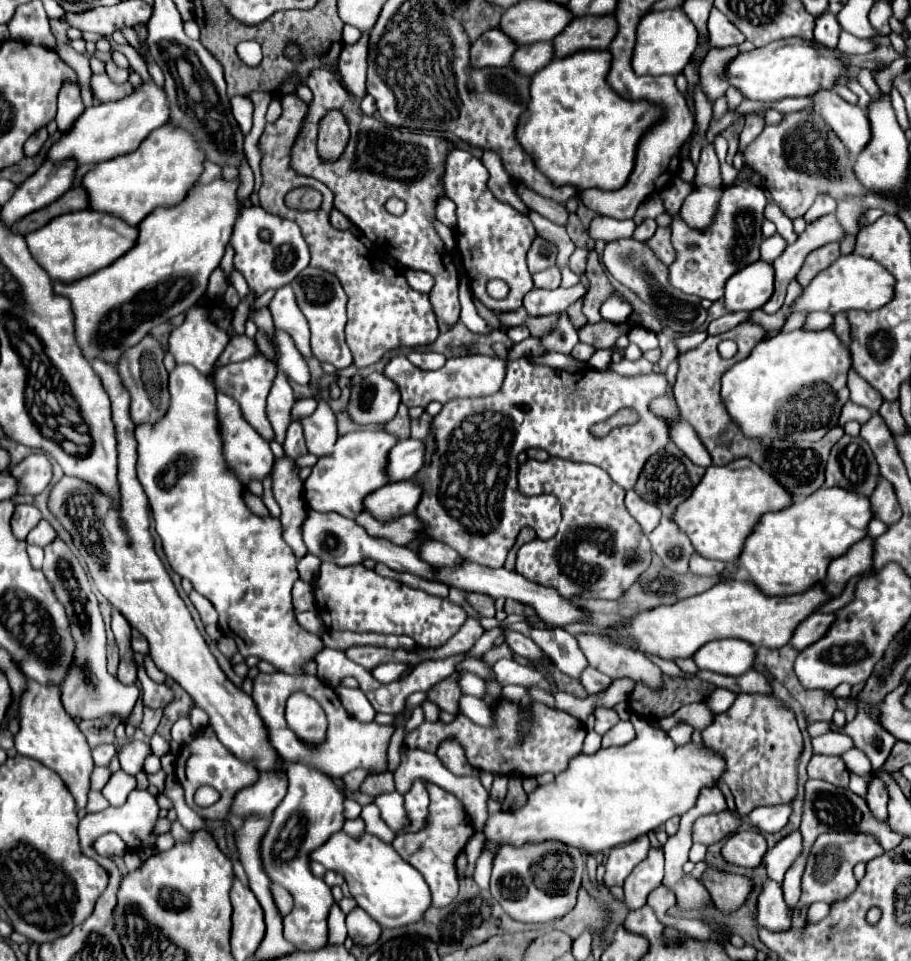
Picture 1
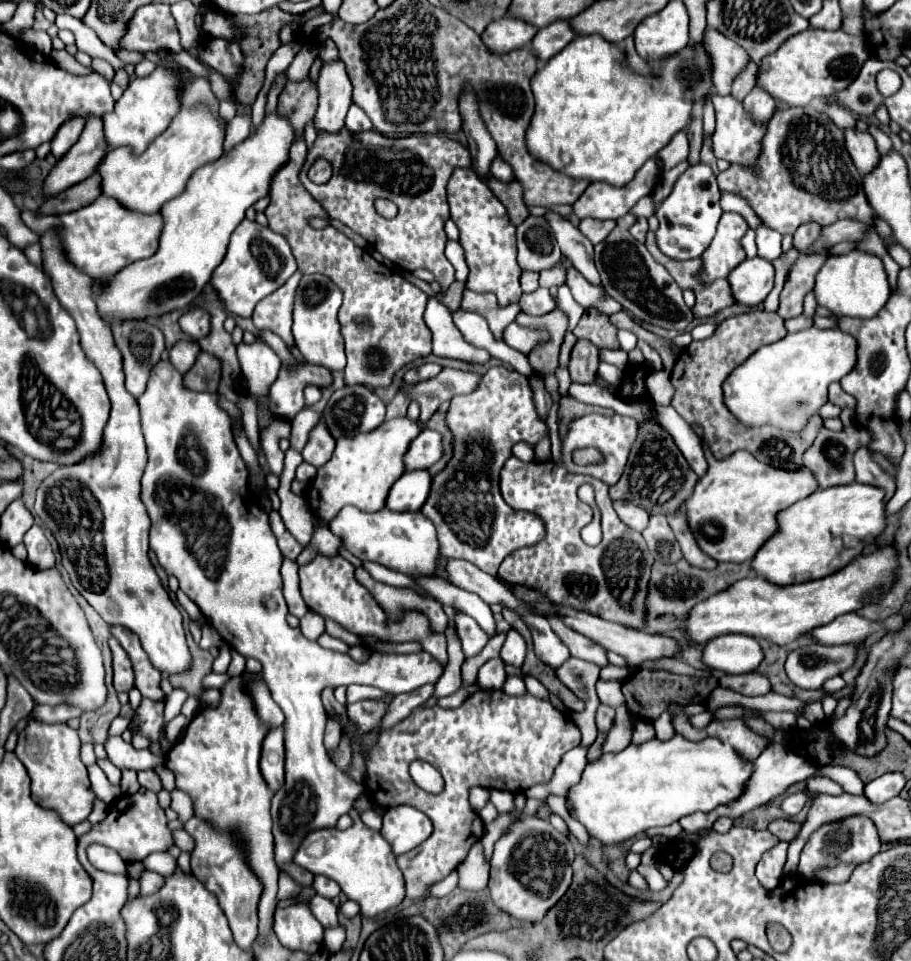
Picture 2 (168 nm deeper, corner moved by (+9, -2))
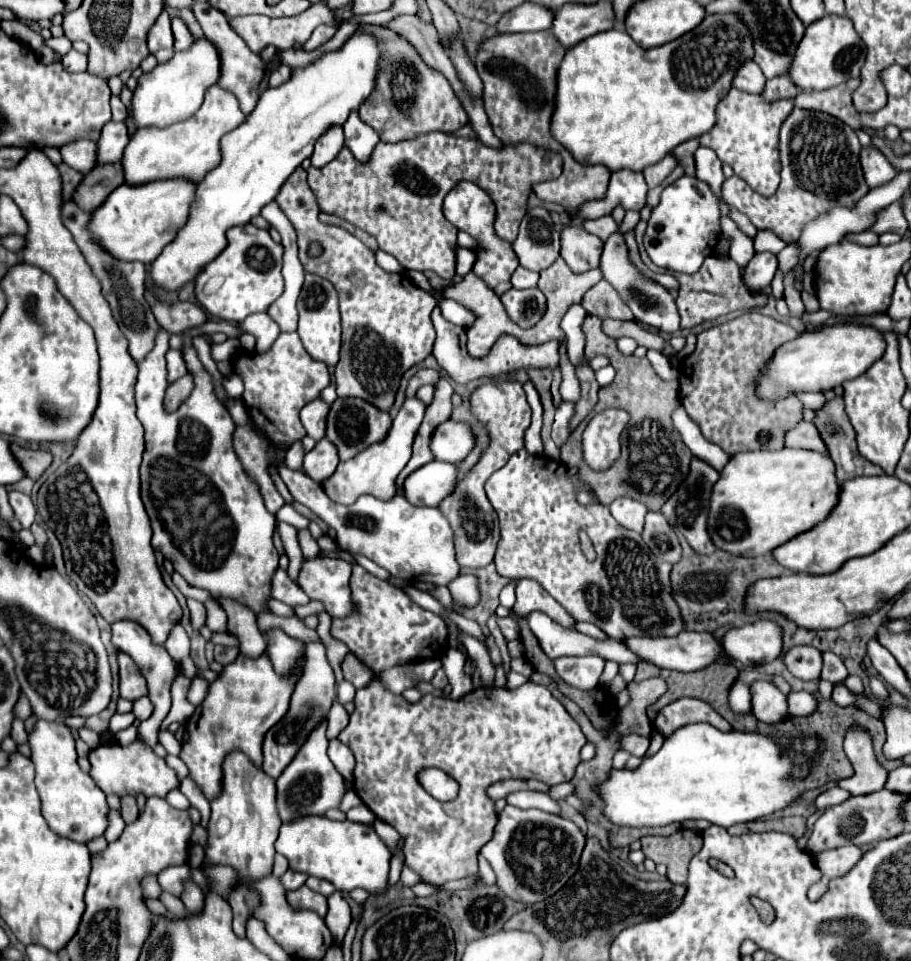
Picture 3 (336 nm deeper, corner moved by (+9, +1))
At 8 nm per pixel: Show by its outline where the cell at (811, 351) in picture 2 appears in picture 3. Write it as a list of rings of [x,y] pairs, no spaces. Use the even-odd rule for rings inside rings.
[[[836,324],[820,330],[804,330],[794,340],[782,344],[774,356],[760,368],[756,380],[756,396],[764,400],[780,400],[802,392],[826,392],[834,386],[856,378],[868,370],[884,354],[884,338],[872,326]]]

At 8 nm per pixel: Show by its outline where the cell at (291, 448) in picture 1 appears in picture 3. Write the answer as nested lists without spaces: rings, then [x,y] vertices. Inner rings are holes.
[[[320,398],[308,402],[302,410],[300,410],[300,420],[302,426],[306,430],[306,434],[314,440],[324,438],[324,430],[326,430],[326,414],[328,414],[328,404],[322,402]]]

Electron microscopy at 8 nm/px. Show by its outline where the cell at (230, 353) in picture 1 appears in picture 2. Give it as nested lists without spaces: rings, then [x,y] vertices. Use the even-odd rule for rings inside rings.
[[[200,353],[194,367],[184,375],[184,385],[190,391],[216,393],[220,381],[220,361],[208,353]]]

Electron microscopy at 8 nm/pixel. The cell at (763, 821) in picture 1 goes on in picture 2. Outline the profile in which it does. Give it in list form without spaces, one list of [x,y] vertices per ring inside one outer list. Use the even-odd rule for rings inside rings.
[[[794,793],[794,795],[788,795],[782,803],[782,809],[786,815],[796,815],[802,811],[802,807],[806,805],[806,801],[812,801],[816,797],[816,793]]]

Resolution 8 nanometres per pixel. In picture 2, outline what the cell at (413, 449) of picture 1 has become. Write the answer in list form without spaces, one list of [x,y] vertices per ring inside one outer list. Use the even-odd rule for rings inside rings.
[[[424,429],[410,445],[404,463],[406,463],[406,471],[414,471],[414,469],[428,469],[434,463],[440,461],[440,457],[444,455],[444,445],[442,445],[442,435],[438,431],[432,429]]]

